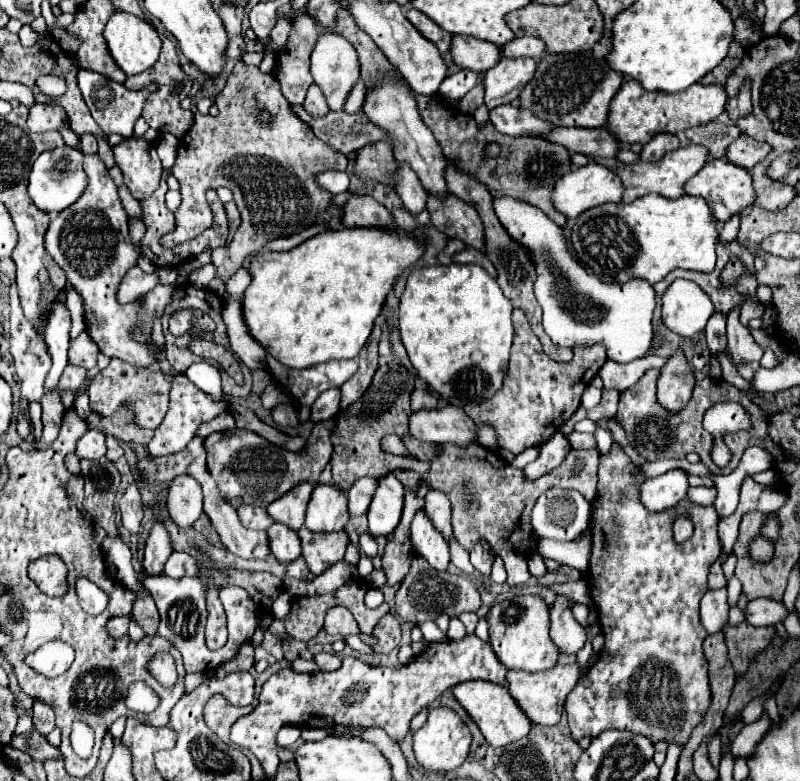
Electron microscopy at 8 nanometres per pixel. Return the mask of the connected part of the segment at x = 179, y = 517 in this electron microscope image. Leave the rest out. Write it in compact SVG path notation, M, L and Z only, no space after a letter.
M179 475L169 483L169 515L179 527L191 527L203 513L203 493L197 479Z

